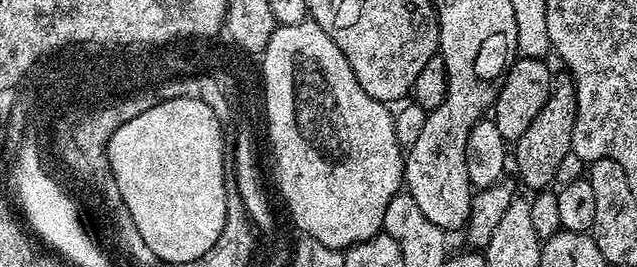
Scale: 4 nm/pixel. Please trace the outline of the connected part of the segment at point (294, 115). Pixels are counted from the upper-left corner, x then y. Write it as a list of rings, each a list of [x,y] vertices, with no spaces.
[[[312,18],[301,20],[295,25],[280,25],[274,27],[271,42],[267,42],[266,61],[259,66],[259,73],[268,77],[269,117],[272,120],[273,140],[276,141],[278,152],[277,165],[281,168],[282,182],[285,184],[285,195],[293,203],[287,212],[288,218],[293,219],[295,227],[301,234],[323,242],[323,246],[331,246],[338,250],[348,250],[359,242],[367,242],[372,236],[378,235],[383,229],[383,214],[387,212],[387,202],[395,198],[402,191],[405,178],[405,156],[400,143],[395,138],[393,125],[394,113],[384,104],[380,104],[355,78],[355,70],[347,62],[343,50],[331,42],[331,38]]]

